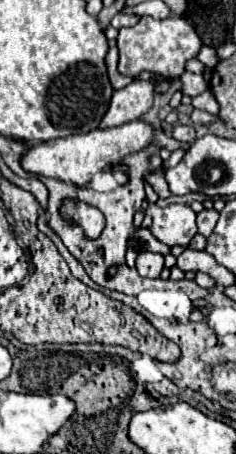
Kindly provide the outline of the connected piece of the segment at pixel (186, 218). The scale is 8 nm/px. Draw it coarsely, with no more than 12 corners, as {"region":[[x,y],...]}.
{"region":[[186,204],[148,206],[152,236],[168,246],[188,246],[196,214]]}

